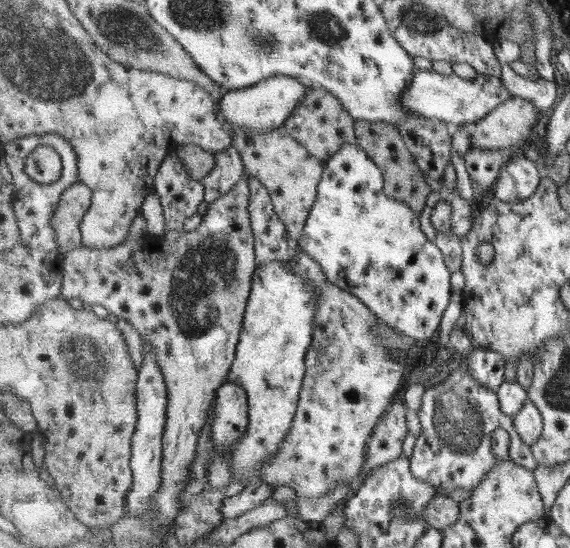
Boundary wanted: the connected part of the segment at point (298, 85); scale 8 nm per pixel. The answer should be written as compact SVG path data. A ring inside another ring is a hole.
M279 75L268 78L265 81L259 81L258 84L248 87L229 91L225 94L221 102L216 104L217 117L225 123L225 129L233 133L233 129L251 128L255 131L271 131L283 127L283 124L291 118L297 110L297 106L303 102L310 92L311 84L304 80Z

